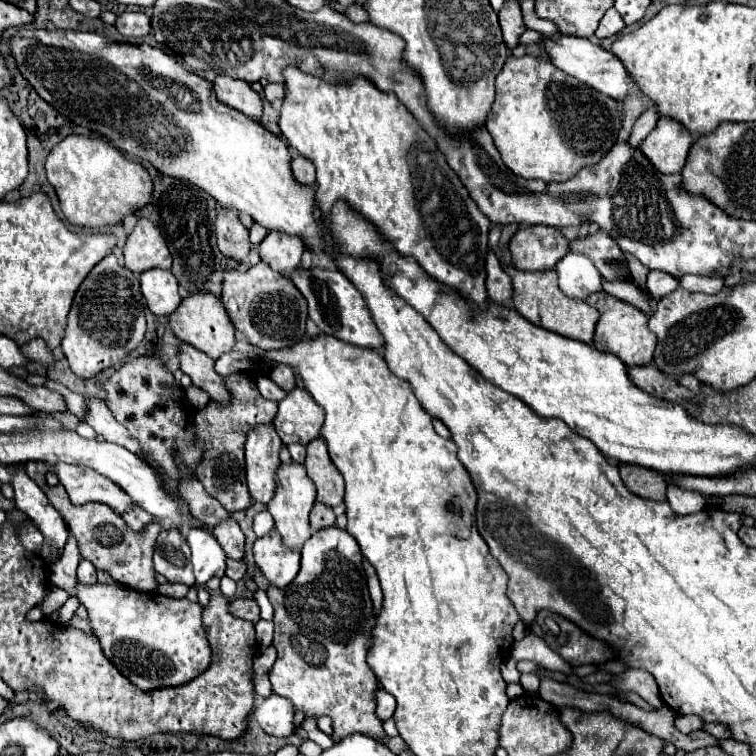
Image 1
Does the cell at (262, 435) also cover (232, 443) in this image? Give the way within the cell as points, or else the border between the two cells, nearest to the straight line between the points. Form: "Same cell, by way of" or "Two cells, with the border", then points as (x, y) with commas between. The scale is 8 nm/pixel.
Two cells, with the border (252, 502), (246, 481), (244, 445), (247, 441), (248, 433), (253, 428), (256, 428), (258, 425), (266, 425), (267, 422), (273, 422)

